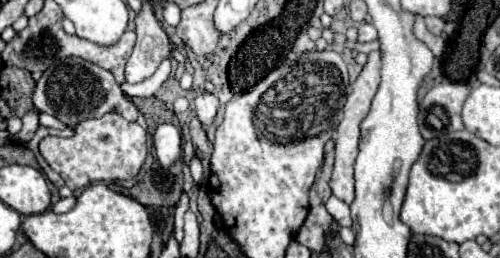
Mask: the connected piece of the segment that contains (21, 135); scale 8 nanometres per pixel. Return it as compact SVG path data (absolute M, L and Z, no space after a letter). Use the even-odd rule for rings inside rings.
M28 112L28 116L24 116L22 118L22 130L16 134L16 140L18 142L28 142L32 136L34 136L34 132L38 130L38 114L36 112Z

